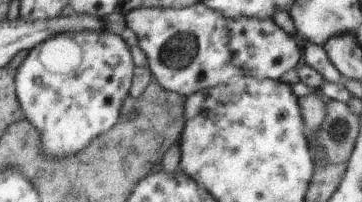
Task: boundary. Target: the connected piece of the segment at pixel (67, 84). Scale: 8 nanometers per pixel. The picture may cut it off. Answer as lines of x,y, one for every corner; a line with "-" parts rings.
87,30
52,37
30,51
19,70
19,99
27,119
42,131
46,155
61,160
66,160
67,156
79,156
95,139
118,125
124,115
122,107
131,97
137,67
129,47
123,37
114,33

